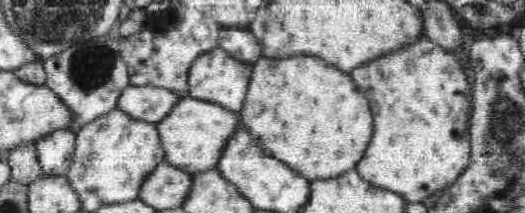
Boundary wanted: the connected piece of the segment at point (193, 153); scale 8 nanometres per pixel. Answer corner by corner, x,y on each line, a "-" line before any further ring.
189,95
182,97
171,113
158,123
165,161
192,175
214,169
224,153
224,147
230,142
230,137
238,131
240,121
239,113
234,113
220,103
194,99

